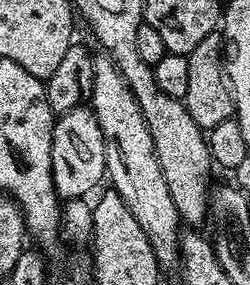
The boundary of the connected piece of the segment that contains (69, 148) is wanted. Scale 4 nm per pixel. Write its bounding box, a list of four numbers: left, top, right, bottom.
[52,105,106,200]

